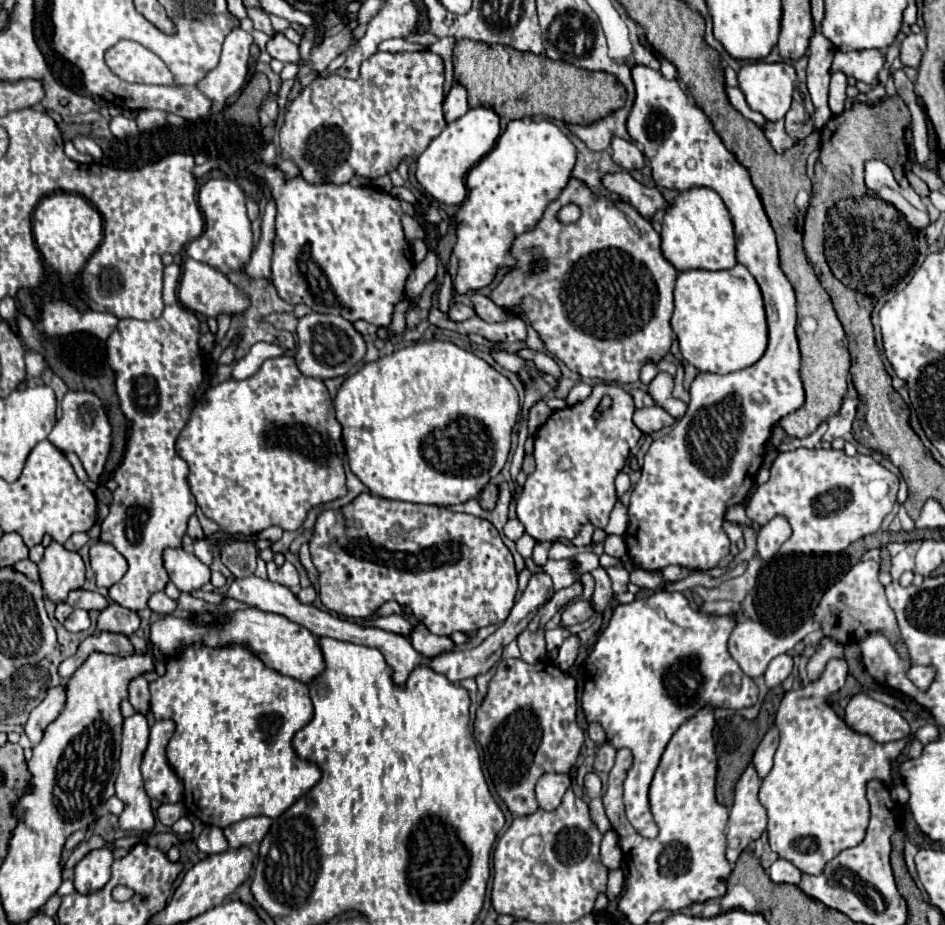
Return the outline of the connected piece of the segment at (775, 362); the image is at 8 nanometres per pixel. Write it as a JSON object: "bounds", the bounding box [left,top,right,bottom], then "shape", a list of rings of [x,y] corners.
{"bounds":[626,64,804,570],"shape":[[[634,64],[632,66],[632,80],[636,86],[636,100],[628,116],[628,134],[632,140],[640,146],[642,154],[648,158],[652,168],[652,178],[660,188],[676,188],[678,192],[690,190],[690,188],[712,188],[720,194],[726,208],[732,214],[734,230],[736,230],[736,258],[742,266],[748,268],[748,272],[756,278],[766,306],[766,318],[768,318],[768,334],[770,342],[764,352],[764,356],[738,372],[730,374],[710,374],[700,372],[692,386],[690,386],[690,404],[684,418],[678,420],[678,424],[670,430],[670,434],[654,440],[644,456],[642,476],[632,492],[630,498],[630,524],[626,536],[636,536],[638,548],[628,548],[628,556],[632,558],[632,564],[644,570],[662,570],[668,564],[680,564],[692,570],[706,570],[718,566],[718,562],[730,552],[730,540],[722,532],[724,512],[744,502],[746,494],[752,488],[754,476],[762,464],[764,444],[770,436],[772,426],[786,414],[794,412],[804,404],[804,388],[800,382],[800,350],[796,340],[796,298],[794,288],[784,276],[780,262],[778,262],[778,246],[776,246],[776,234],[774,228],[764,212],[762,200],[752,186],[748,170],[736,160],[736,156],[724,146],[722,138],[712,128],[712,122],[704,114],[702,108],[696,106],[694,98],[688,94],[688,90],[682,86],[678,78],[668,80],[662,76],[662,72],[652,70],[650,66]]]}

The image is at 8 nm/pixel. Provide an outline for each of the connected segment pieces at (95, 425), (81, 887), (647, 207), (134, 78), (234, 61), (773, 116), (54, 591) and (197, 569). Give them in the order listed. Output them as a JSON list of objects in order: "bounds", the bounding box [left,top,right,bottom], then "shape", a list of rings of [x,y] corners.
[{"bounds":[48,390,112,482],"shape":[[[86,390],[68,392],[62,400],[62,418],[56,422],[56,426],[48,434],[48,440],[60,450],[76,452],[88,478],[92,482],[98,482],[112,448],[112,426],[108,422],[108,414],[102,400],[94,392],[86,392]]]},{"bounds":[74,842,114,892],"shape":[[[106,842],[106,846],[88,852],[74,868],[74,888],[78,892],[94,892],[100,890],[110,880],[110,866],[114,846]]]},{"bounds":[602,172,670,220],"shape":[[[616,172],[602,176],[602,186],[608,192],[618,194],[620,198],[632,202],[638,212],[642,212],[648,220],[656,210],[666,210],[670,204],[664,200],[662,192],[658,188],[648,188],[634,180],[628,172]]]},{"bounds":[108,40,176,86],"shape":[[[120,40],[116,46],[108,50],[108,66],[116,76],[128,82],[154,82],[162,86],[174,86],[176,78],[166,68],[166,64],[144,46]]]},{"bounds":[198,26,252,112],"shape":[[[240,26],[232,28],[222,46],[222,56],[216,68],[212,68],[200,82],[198,90],[212,102],[212,112],[220,112],[226,100],[236,94],[246,82],[248,74],[248,50],[252,36]]]},{"bounds":[738,60,796,122],"shape":[[[762,60],[748,62],[740,68],[738,82],[740,82],[740,90],[744,92],[750,108],[764,114],[770,122],[776,122],[776,120],[782,120],[784,114],[790,110],[794,82],[796,82],[796,70],[792,64],[786,64],[786,62],[774,62],[774,64],[768,64]]]},{"bounds":[38,542,86,604],"shape":[[[52,542],[46,548],[38,572],[44,596],[54,604],[66,602],[72,590],[82,588],[86,574],[80,554],[64,550],[58,542]]]},{"bounds":[164,548,210,592],"shape":[[[182,548],[164,550],[164,568],[170,576],[170,582],[174,582],[180,592],[190,592],[210,582],[210,568]]]}]

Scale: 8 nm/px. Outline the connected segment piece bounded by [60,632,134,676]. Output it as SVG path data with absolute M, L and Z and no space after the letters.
M114 632L92 634L90 638L86 638L80 644L78 652L72 658L66 658L60 664L60 676L62 676L62 672L64 674L72 674L90 656L90 652L104 652L104 654L110 654L110 656L126 658L126 656L132 656L134 646L132 646L130 638L124 636L124 634L114 634Z

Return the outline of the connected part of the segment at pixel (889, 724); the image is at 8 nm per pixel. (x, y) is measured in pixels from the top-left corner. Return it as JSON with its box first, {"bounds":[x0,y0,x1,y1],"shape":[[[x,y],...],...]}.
{"bounds":[846,692,910,742],"shape":[[[858,692],[846,706],[846,722],[860,734],[868,734],[876,742],[902,740],[910,734],[908,722],[890,706]]]}

